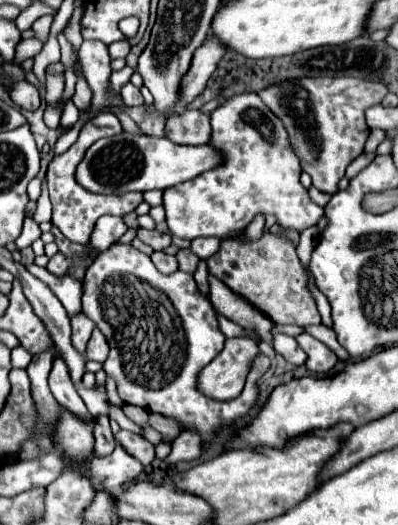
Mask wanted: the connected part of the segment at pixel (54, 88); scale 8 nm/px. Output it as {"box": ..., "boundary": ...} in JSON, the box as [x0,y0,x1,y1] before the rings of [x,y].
{"box":[45,75,63,105],"boundary":[[[47,75],[47,87],[45,87],[45,99],[47,99],[47,105],[53,105],[59,97],[61,97],[61,93],[63,93],[63,77],[59,79],[59,77],[51,77],[51,75]]]}

